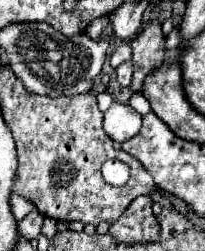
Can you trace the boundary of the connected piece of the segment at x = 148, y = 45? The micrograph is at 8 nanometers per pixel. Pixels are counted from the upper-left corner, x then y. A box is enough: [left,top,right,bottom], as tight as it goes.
[130,19,166,93]

